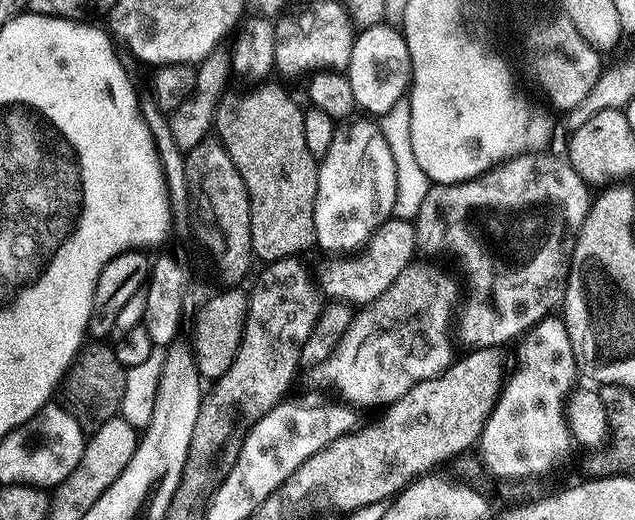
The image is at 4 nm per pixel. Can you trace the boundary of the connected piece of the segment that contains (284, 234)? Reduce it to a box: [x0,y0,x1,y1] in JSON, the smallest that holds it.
[213,82,319,262]

